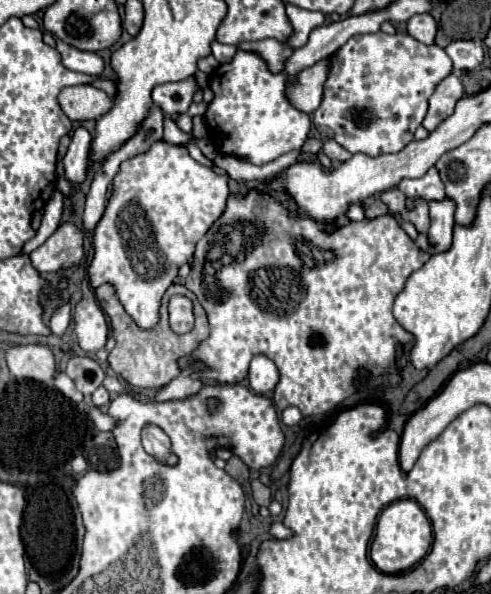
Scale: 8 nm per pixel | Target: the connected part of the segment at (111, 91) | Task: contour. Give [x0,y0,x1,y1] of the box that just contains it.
[93,77,117,99]

